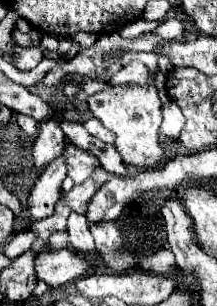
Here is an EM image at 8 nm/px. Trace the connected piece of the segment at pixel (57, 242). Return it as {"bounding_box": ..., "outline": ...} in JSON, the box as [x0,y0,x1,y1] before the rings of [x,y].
{"bounding_box":[47,230,69,250],"outline":[[[67,230],[55,232],[51,234],[51,240],[47,240],[49,248],[47,250],[59,250],[59,248],[67,248],[69,246],[69,238],[67,238]]]}

